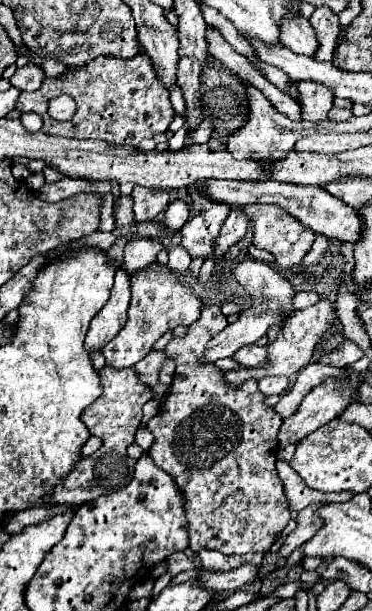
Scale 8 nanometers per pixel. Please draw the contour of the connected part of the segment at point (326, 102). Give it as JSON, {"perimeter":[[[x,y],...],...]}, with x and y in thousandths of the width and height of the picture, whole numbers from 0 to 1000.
{"perimeter":[[[833,133],[801,136],[801,149],[806,149],[806,172],[812,172],[812,195],[871,198],[882,182],[892,178],[898,149],[887,149],[866,136],[833,136]]]}

